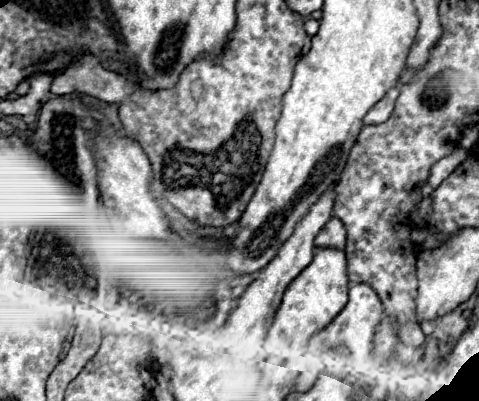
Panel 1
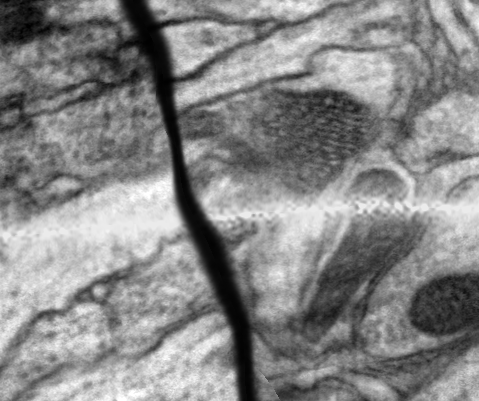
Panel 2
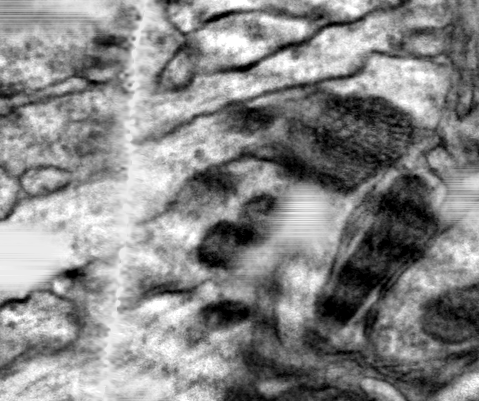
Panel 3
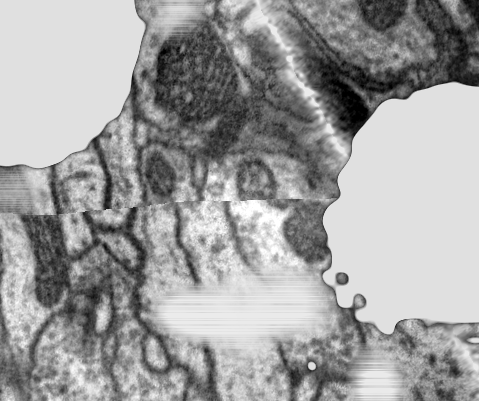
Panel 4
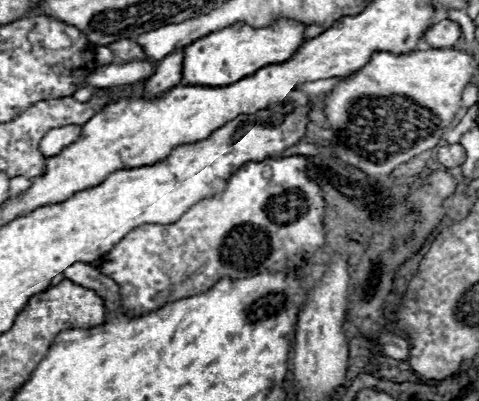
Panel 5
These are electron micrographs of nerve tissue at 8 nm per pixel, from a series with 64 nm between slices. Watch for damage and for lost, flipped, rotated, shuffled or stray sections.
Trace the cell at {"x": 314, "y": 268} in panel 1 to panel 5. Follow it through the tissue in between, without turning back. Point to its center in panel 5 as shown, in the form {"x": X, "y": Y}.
{"x": 223, "y": 57}

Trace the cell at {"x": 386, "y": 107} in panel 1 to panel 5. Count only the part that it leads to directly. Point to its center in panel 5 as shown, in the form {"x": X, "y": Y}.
{"x": 19, "y": 185}

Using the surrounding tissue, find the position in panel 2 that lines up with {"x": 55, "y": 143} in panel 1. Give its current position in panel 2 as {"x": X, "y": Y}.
{"x": 325, "y": 320}

